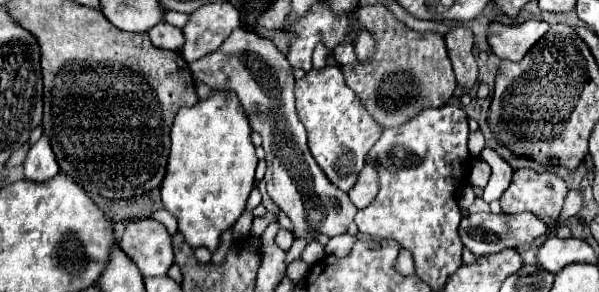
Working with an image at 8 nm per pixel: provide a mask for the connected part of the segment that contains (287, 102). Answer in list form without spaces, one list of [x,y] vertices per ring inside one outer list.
[[[234,29],[230,33],[228,41],[224,41],[224,45],[220,45],[220,49],[216,49],[216,53],[208,53],[208,57],[202,57],[200,61],[190,63],[190,71],[194,73],[194,77],[198,81],[210,85],[212,89],[226,87],[226,89],[236,91],[236,95],[250,119],[252,129],[262,135],[262,147],[266,151],[266,163],[268,163],[268,171],[264,177],[268,195],[282,211],[286,211],[286,215],[294,223],[294,237],[314,235],[314,239],[316,239],[316,235],[320,235],[320,233],[326,233],[326,235],[346,233],[348,225],[354,221],[356,207],[352,205],[350,197],[344,191],[340,191],[326,179],[326,175],[316,165],[314,157],[310,155],[310,149],[306,145],[306,129],[300,123],[300,119],[296,115],[296,107],[294,107],[292,67],[290,67],[288,59],[284,57],[284,53],[280,53],[272,41],[258,37],[256,33],[250,33],[246,29]]]

